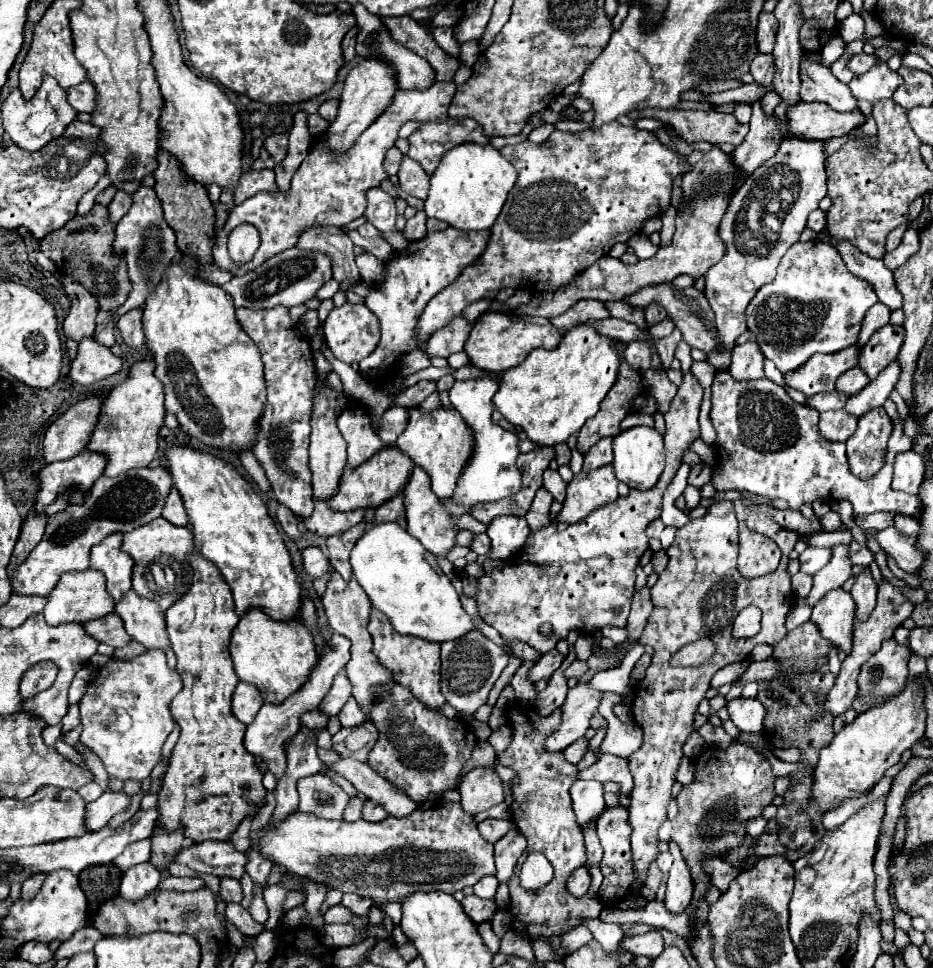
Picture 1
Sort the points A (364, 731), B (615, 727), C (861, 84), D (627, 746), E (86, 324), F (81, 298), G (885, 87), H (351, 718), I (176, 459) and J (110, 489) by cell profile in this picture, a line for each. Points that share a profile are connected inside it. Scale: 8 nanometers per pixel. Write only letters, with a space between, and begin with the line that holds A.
A
B D
C G
E F
H
I
J

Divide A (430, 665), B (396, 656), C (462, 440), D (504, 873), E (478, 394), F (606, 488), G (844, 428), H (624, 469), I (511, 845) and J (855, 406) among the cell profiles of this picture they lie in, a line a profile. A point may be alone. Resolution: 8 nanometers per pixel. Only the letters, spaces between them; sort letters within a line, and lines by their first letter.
A B
C
D I
E
F
G
H
J

